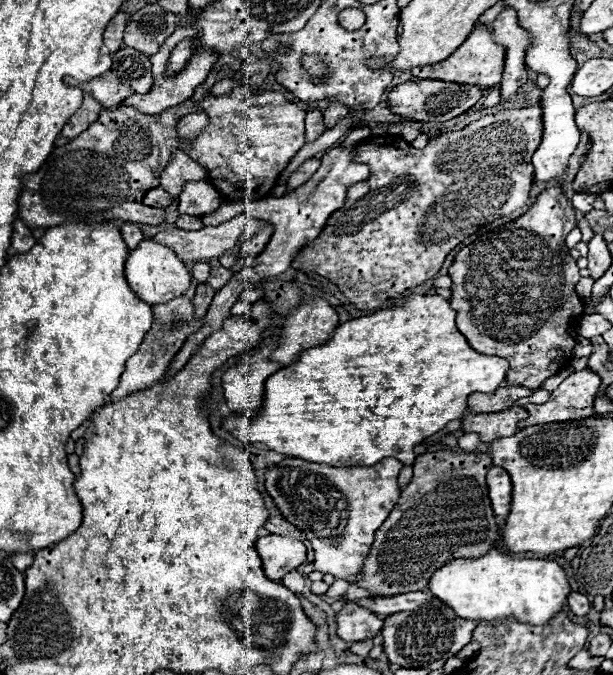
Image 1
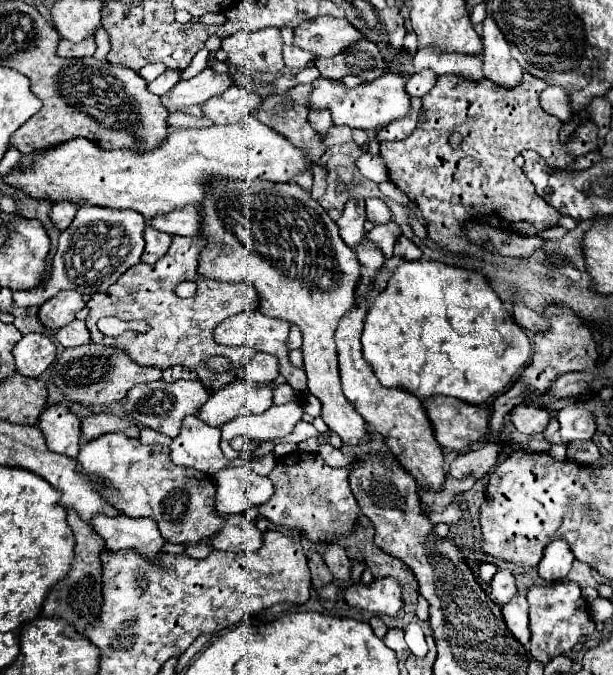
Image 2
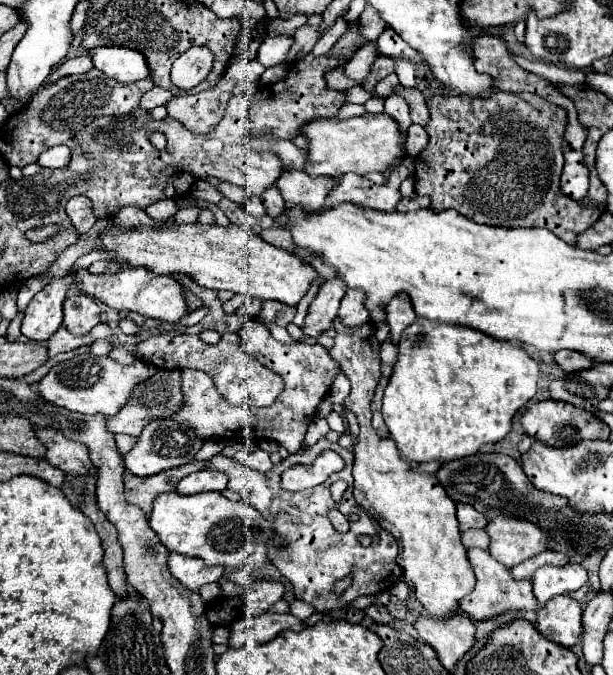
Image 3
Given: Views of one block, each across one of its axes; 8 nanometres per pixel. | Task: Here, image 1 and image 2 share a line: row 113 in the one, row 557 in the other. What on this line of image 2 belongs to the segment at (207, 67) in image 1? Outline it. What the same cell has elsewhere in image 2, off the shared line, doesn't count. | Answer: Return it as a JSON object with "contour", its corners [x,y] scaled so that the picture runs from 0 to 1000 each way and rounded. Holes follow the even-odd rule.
{"contour":[[[157,764],[150,779],[170,797],[176,815],[219,815],[248,836],[261,836],[268,809],[274,806],[248,767],[215,770],[209,764],[196,764],[196,770],[189,770],[179,764]]]}

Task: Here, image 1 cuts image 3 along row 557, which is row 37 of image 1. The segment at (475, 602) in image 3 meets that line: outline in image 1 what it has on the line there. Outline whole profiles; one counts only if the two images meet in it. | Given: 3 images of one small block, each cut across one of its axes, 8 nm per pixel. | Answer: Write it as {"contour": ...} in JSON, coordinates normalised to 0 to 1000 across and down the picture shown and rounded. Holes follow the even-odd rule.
{"contour":[[[777,39],[770,50],[760,56],[760,62],[741,80],[734,80],[724,92],[715,92],[711,98],[679,98],[672,101],[672,113],[685,119],[701,116],[701,119],[724,119],[724,121],[773,124],[773,127],[799,130],[816,121],[819,104],[822,104],[822,68],[803,62],[799,41]]]}

